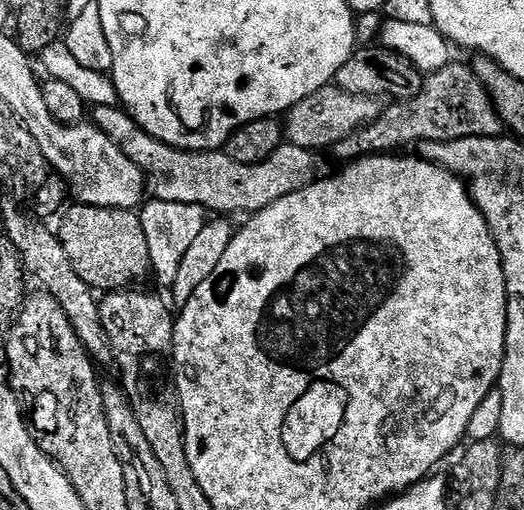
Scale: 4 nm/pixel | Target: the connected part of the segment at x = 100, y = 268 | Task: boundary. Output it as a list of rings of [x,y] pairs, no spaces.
[[[75,203],[66,208],[60,221],[61,225],[57,227],[57,234],[62,241],[62,248],[68,254],[70,263],[74,266],[74,271],[86,284],[90,285],[92,290],[103,293],[124,290],[136,284],[133,282],[150,274],[149,245],[146,244],[145,229],[141,226],[140,217],[136,210]]]

